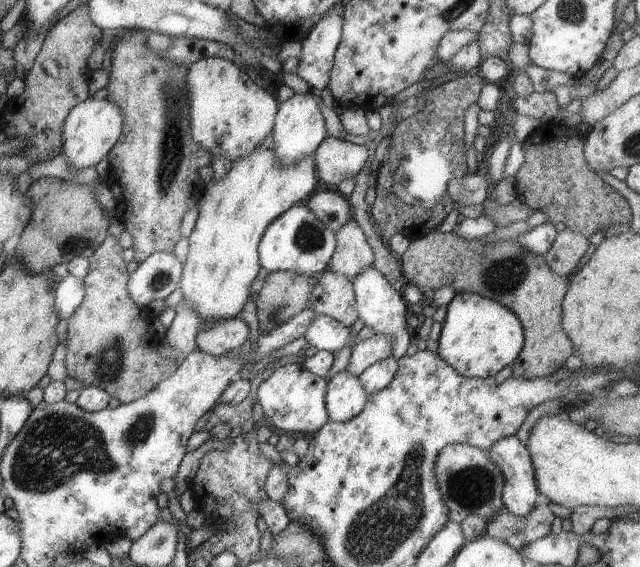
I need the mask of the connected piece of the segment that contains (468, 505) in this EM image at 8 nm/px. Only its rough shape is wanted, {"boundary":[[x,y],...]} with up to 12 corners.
{"boundary":[[444,445],[434,478],[447,518],[504,507],[504,476],[483,449]]}

